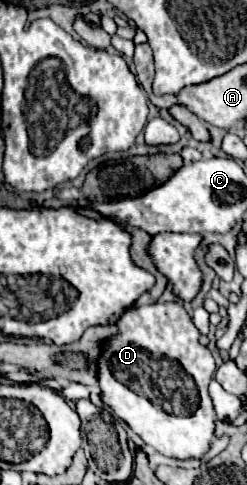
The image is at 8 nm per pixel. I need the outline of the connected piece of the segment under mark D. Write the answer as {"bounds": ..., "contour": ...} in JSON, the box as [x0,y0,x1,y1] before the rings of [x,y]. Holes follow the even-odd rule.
{"bounds":[98,302,216,468],"contour":[[[154,302],[154,304],[148,304],[148,306],[132,306],[128,308],[122,318],[116,322],[116,326],[120,328],[120,332],[116,332],[114,336],[106,338],[100,346],[100,358],[98,358],[98,384],[100,384],[100,398],[102,402],[114,412],[114,416],[118,416],[120,420],[124,420],[142,440],[145,445],[142,450],[146,450],[148,454],[152,454],[152,458],[147,455],[149,465],[152,468],[156,468],[159,465],[172,466],[172,458],[200,458],[206,450],[208,450],[208,444],[210,444],[210,438],[214,434],[214,420],[216,420],[216,414],[214,414],[214,408],[212,408],[212,402],[210,402],[210,396],[208,396],[208,382],[210,378],[214,376],[216,372],[216,364],[214,364],[214,356],[208,348],[204,348],[198,340],[200,340],[200,332],[198,328],[192,324],[192,318],[188,316],[188,312],[184,310],[184,306],[180,302]],[[170,458],[170,464],[165,463],[166,459]]]}

